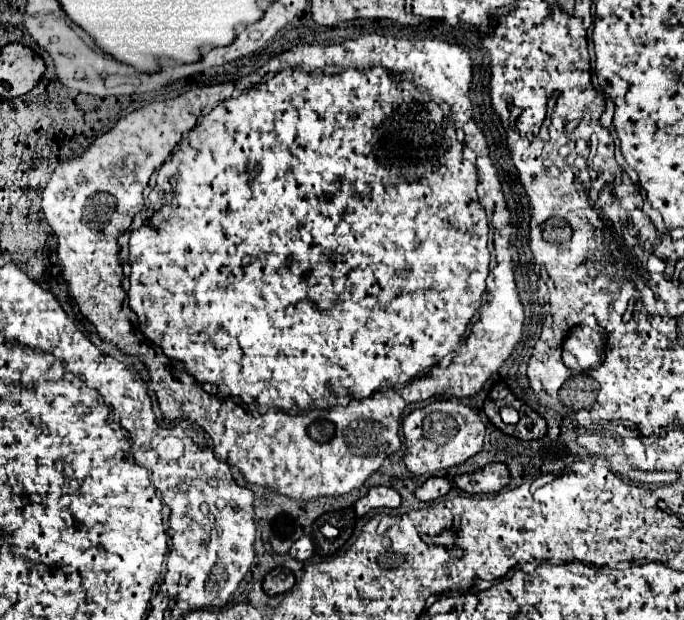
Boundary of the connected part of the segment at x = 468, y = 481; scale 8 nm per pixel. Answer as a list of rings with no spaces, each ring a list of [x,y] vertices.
[[[490,463],[480,471],[460,475],[454,479],[456,487],[474,495],[492,495],[504,489],[510,481],[510,473],[504,463]]]

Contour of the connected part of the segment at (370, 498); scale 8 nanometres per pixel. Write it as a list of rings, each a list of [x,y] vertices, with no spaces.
[[[372,487],[368,491],[368,495],[364,495],[362,499],[356,501],[356,513],[358,515],[366,515],[372,509],[380,509],[380,507],[398,507],[400,505],[400,495],[390,489],[390,487]]]

